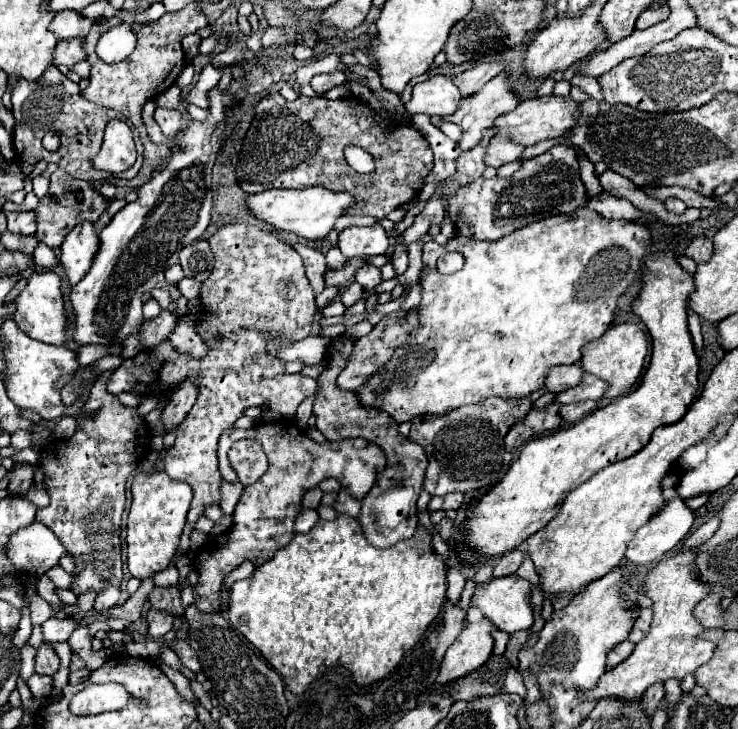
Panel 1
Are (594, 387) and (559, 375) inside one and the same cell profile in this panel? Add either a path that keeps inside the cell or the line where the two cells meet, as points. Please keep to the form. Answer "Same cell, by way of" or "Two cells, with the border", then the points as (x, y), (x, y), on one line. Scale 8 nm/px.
Two cells, with the border (557, 395), (565, 392), (568, 388), (578, 386), (584, 379), (585, 373)

